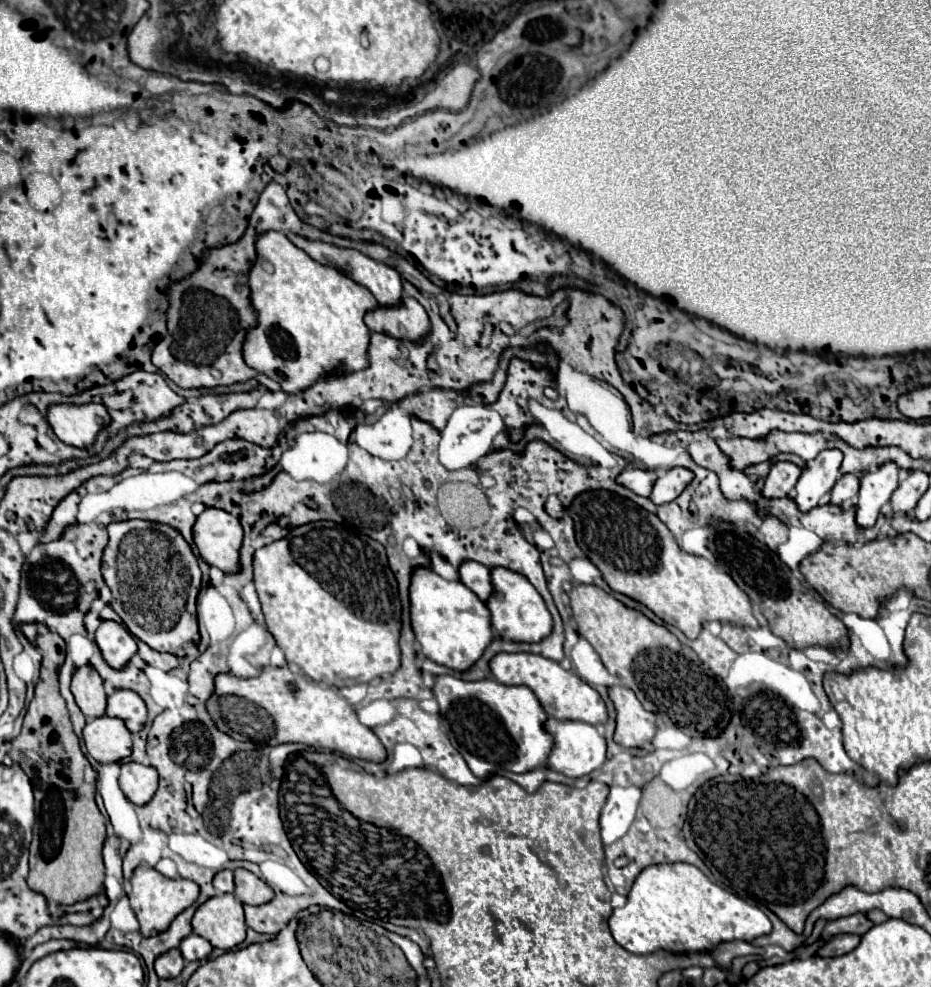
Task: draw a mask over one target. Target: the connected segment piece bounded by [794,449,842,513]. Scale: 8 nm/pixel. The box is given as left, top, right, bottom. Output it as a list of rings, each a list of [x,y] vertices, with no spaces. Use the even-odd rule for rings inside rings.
[[[824,449],[818,453],[816,459],[812,459],[804,467],[796,483],[796,497],[794,497],[798,511],[808,513],[818,505],[822,495],[830,493],[830,489],[838,481],[840,461],[842,453],[838,449]]]

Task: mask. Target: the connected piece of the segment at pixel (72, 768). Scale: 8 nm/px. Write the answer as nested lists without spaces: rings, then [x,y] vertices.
[[[48,631],[38,635],[36,647],[44,657],[40,681],[26,711],[22,731],[12,743],[12,747],[20,751],[18,763],[32,783],[36,801],[28,885],[34,893],[42,893],[58,905],[74,905],[102,891],[102,847],[106,839],[106,823],[94,801],[96,787],[84,777],[90,763],[80,751],[80,741],[72,731],[66,703],[58,691],[58,671],[66,657],[66,643],[58,633]]]

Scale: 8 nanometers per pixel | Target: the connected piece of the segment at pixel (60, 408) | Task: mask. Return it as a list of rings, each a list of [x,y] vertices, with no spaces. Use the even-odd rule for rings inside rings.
[[[54,405],[48,409],[48,423],[56,437],[72,447],[90,447],[96,435],[110,423],[110,415],[104,405]]]

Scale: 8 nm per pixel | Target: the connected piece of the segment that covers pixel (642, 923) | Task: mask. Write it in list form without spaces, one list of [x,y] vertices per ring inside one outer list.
[[[690,863],[646,867],[634,881],[624,907],[608,919],[614,941],[630,953],[644,955],[658,949],[670,953],[712,953],[724,941],[752,941],[772,931],[770,919],[754,905],[712,883]]]

